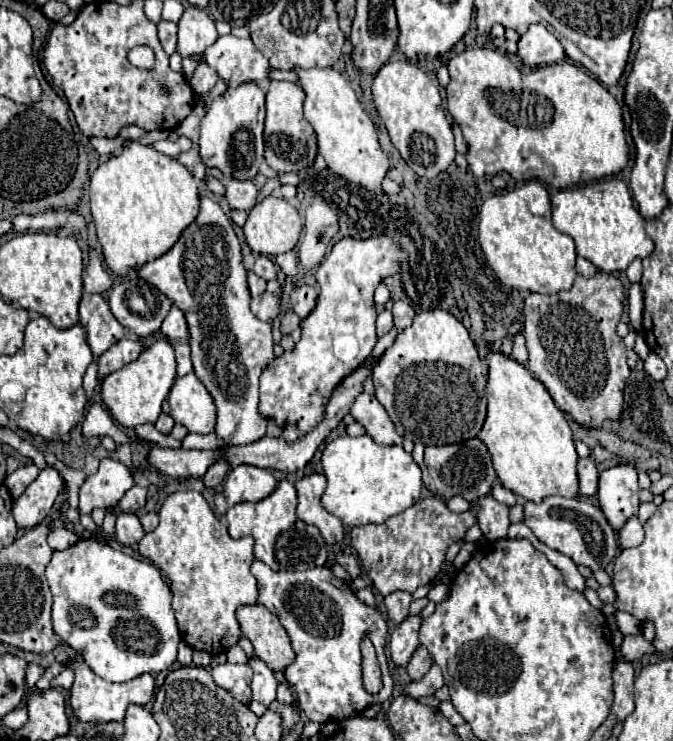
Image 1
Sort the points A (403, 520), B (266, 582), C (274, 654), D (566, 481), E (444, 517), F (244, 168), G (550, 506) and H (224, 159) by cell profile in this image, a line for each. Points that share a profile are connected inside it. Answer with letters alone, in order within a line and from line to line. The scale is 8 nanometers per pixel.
A E
B
C
D
F H
G

